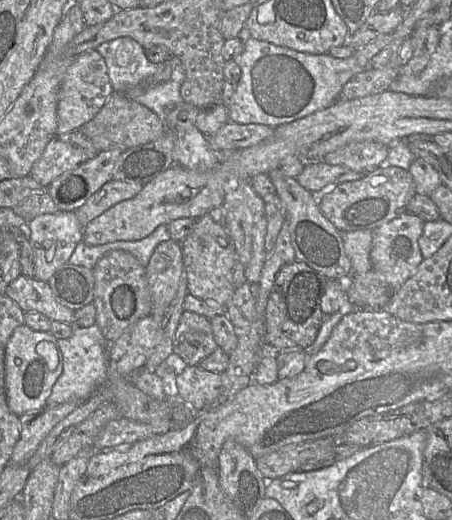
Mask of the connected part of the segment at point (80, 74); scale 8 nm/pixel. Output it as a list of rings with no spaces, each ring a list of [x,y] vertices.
[[[96,49],[76,56],[64,75],[58,94],[58,134],[79,130],[96,116],[113,93],[103,56]]]

